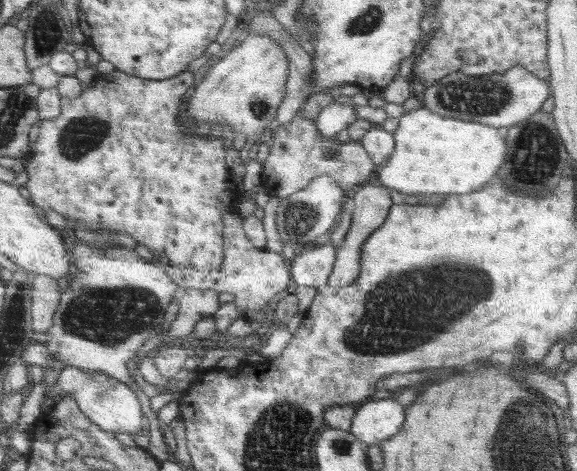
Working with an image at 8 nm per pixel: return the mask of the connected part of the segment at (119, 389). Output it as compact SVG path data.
M74 365L65 368L64 372L58 378L58 384L52 386L50 396L52 402L48 404L50 410L60 403L62 397L72 395L74 400L80 403L81 409L96 424L99 424L104 430L118 434L118 432L140 432L146 422L146 414L142 410L142 402L134 388L130 388L124 381L112 377L106 373L88 373L86 369Z

